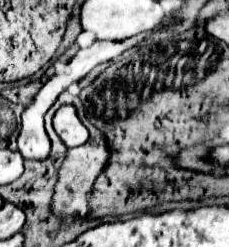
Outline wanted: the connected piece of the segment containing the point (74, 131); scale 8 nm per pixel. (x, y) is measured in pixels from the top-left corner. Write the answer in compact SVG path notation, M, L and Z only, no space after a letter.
M62 105L54 115L54 129L68 147L80 147L88 141L88 129L80 121L74 105Z

